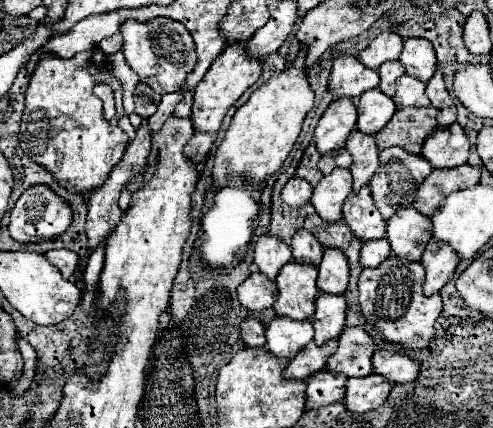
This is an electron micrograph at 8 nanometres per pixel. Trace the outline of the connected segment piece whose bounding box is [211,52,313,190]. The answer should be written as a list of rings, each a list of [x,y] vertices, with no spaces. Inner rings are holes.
[[[299,52],[287,70],[273,74],[249,96],[241,108],[237,108],[225,138],[215,152],[215,168],[211,176],[213,188],[223,188],[229,176],[241,176],[249,186],[263,184],[265,178],[281,168],[301,132],[307,112],[313,108],[313,90],[309,88],[303,62],[305,52]]]

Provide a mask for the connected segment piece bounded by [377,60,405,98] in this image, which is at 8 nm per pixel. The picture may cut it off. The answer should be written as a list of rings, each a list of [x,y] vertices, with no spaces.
[[[395,60],[395,62],[385,62],[385,64],[381,64],[377,72],[379,72],[379,76],[381,76],[379,90],[381,90],[383,94],[387,94],[389,98],[393,98],[393,96],[395,96],[395,80],[405,74],[405,68]]]

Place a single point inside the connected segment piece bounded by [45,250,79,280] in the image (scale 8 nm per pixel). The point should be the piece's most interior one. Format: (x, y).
(66, 261)

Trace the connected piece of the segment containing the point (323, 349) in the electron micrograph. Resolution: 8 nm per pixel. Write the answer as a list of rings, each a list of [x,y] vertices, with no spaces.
[[[327,340],[323,346],[317,346],[315,342],[309,342],[283,370],[283,376],[289,380],[305,380],[313,372],[319,372],[325,368],[327,356],[331,356],[337,350],[337,340]]]

